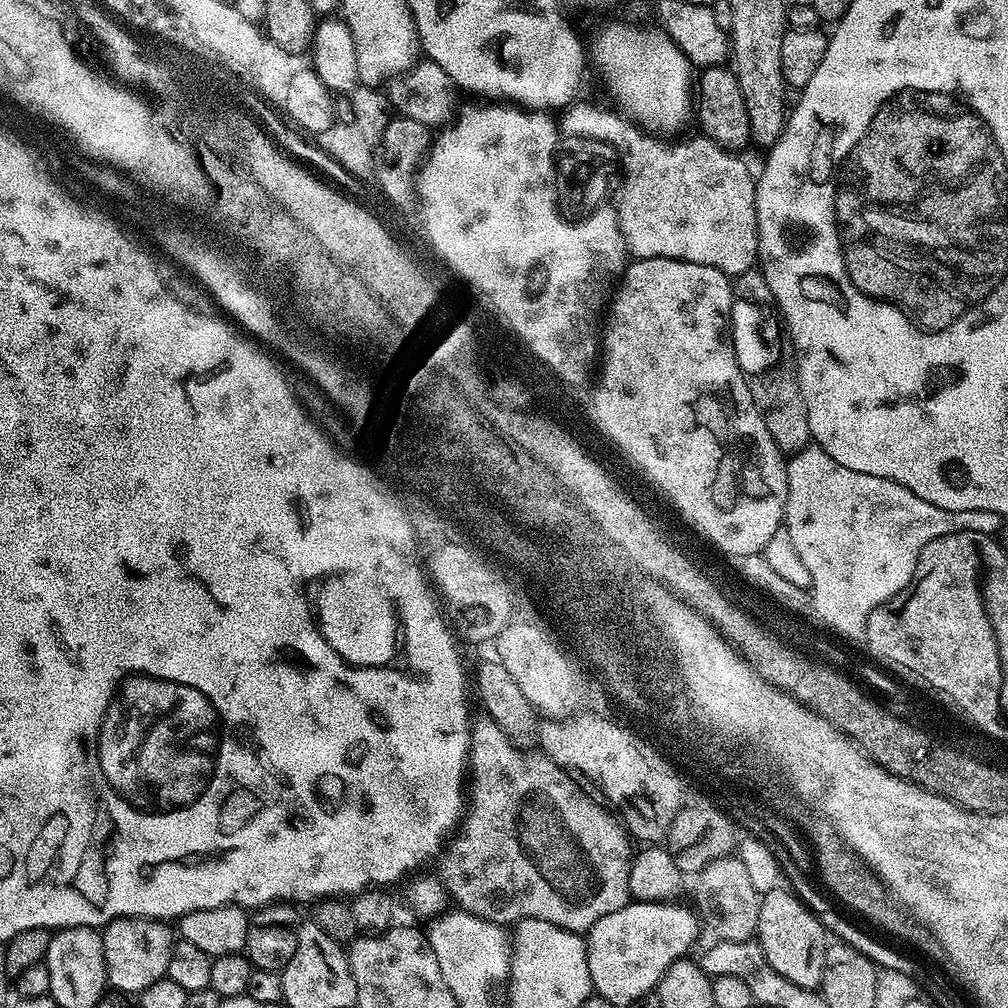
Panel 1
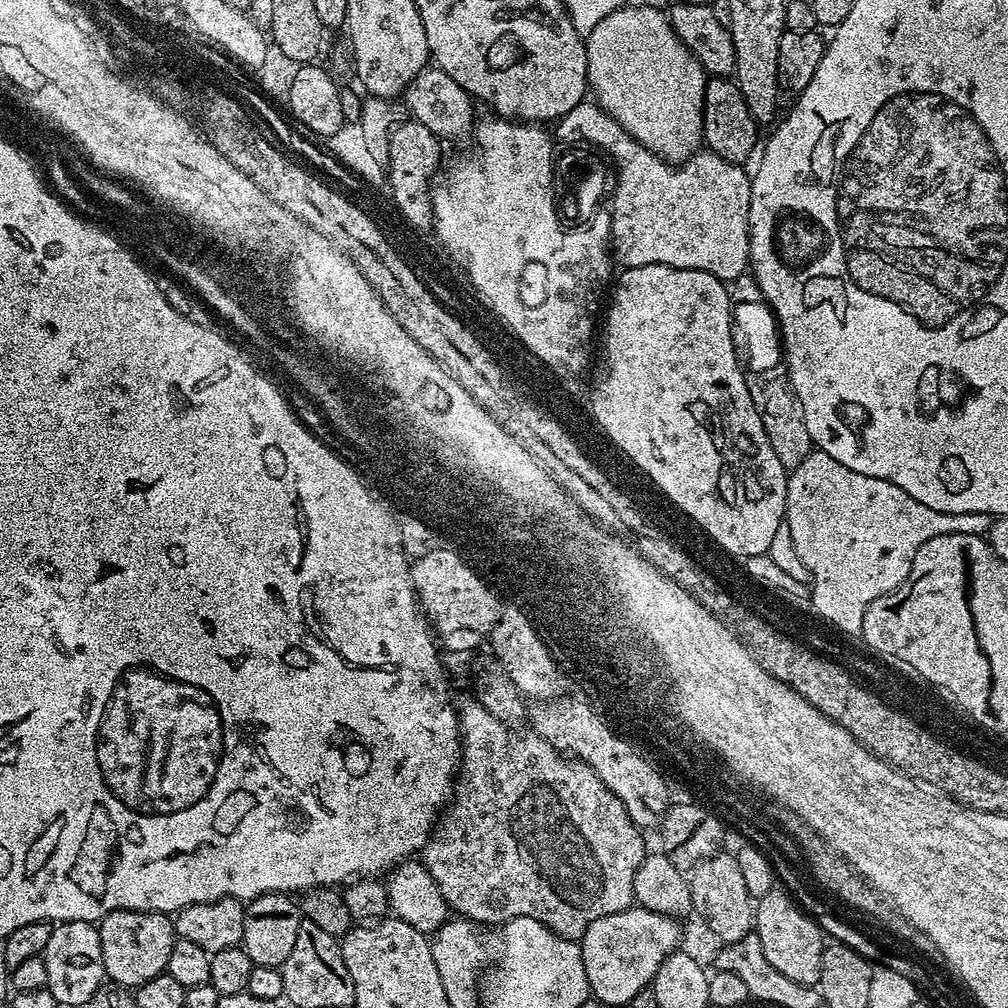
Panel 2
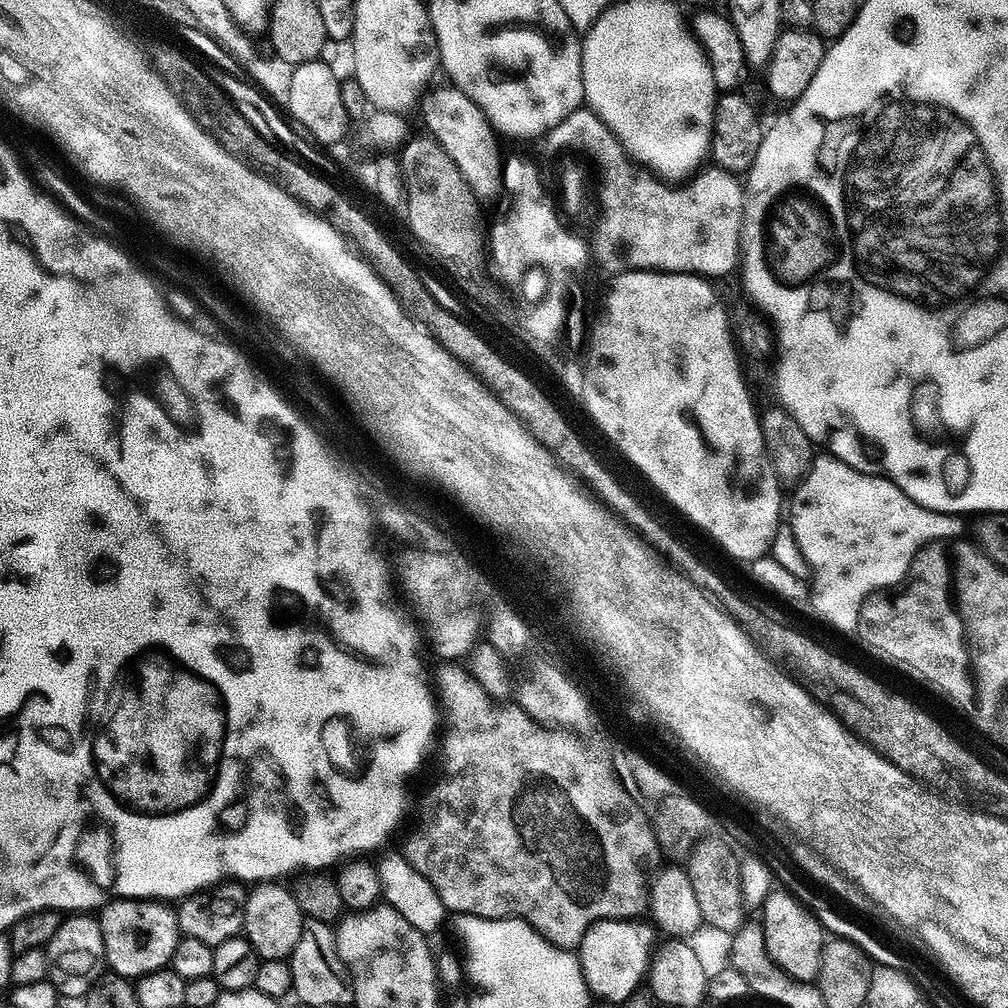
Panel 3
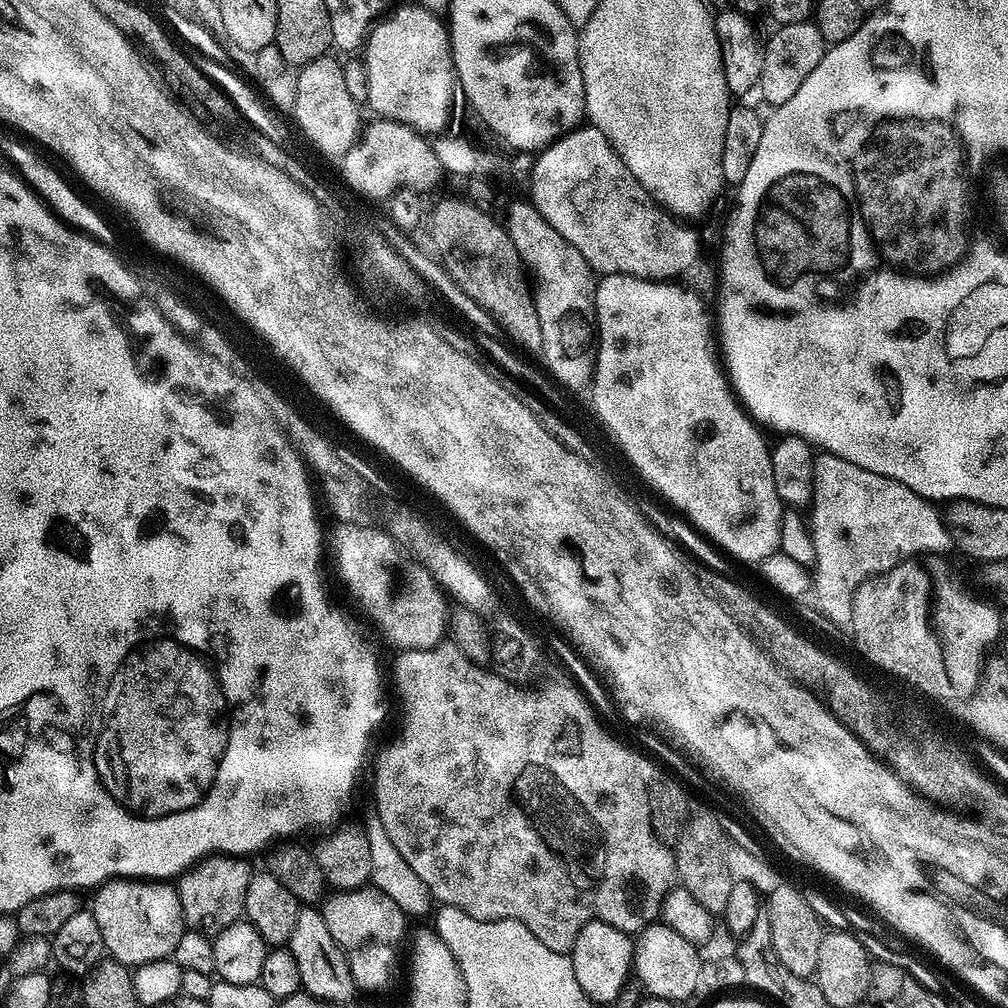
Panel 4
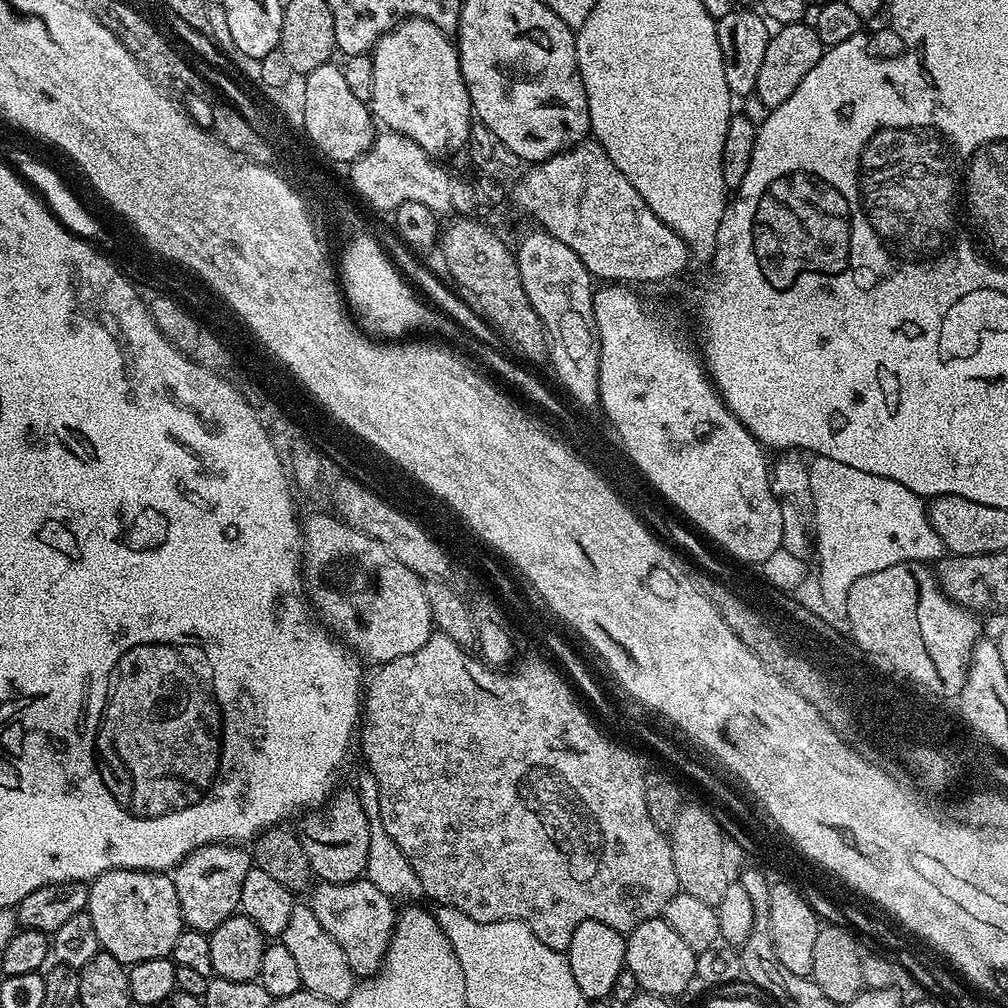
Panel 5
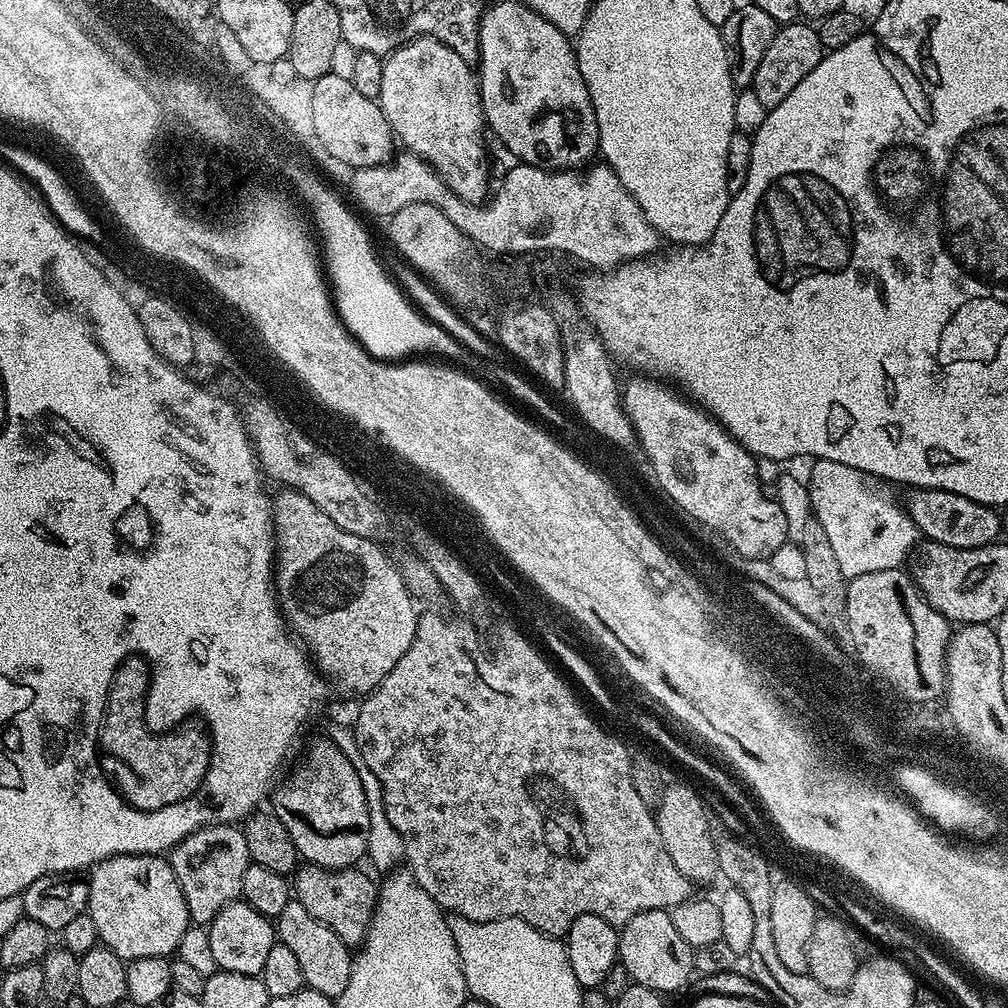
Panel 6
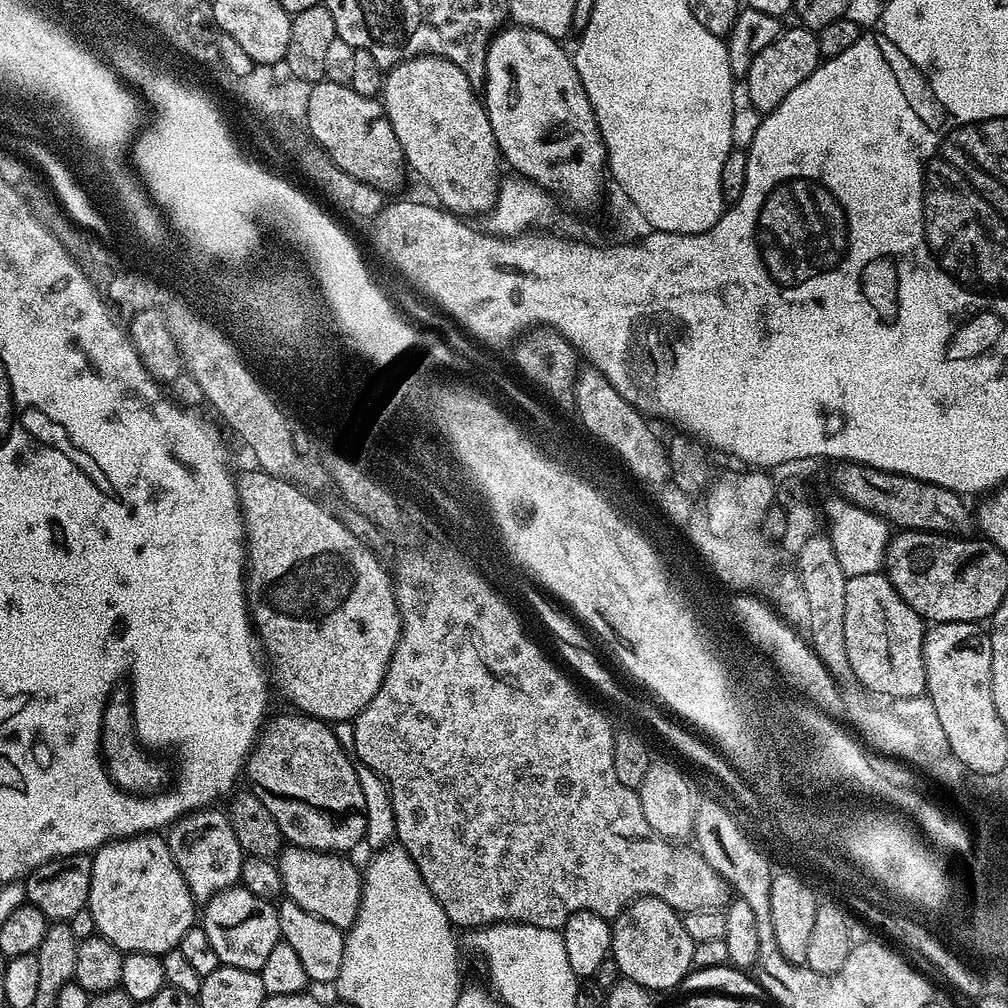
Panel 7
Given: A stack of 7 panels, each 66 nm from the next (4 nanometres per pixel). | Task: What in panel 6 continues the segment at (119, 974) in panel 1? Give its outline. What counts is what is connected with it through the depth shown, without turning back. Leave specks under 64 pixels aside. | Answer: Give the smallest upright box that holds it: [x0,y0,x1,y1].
[88,855,190,961]

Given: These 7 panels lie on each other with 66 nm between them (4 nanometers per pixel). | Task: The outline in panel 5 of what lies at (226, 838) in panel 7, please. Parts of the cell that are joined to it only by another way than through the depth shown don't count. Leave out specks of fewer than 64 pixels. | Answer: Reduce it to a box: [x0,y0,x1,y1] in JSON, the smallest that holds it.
[170,843,254,934]

